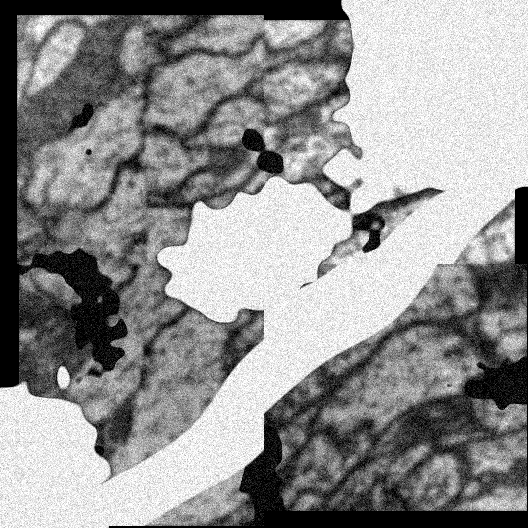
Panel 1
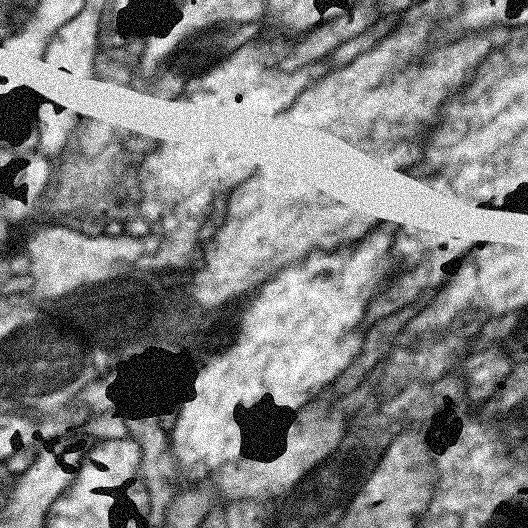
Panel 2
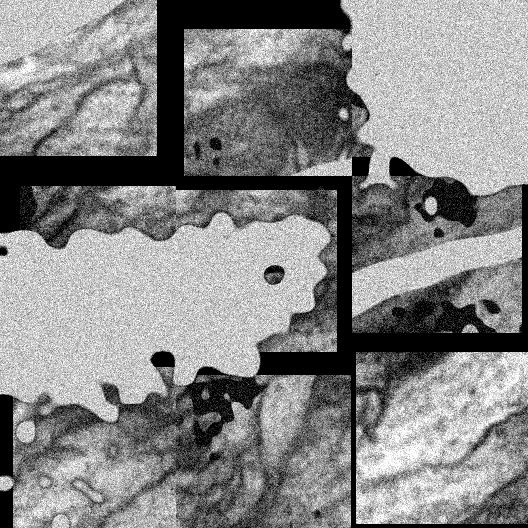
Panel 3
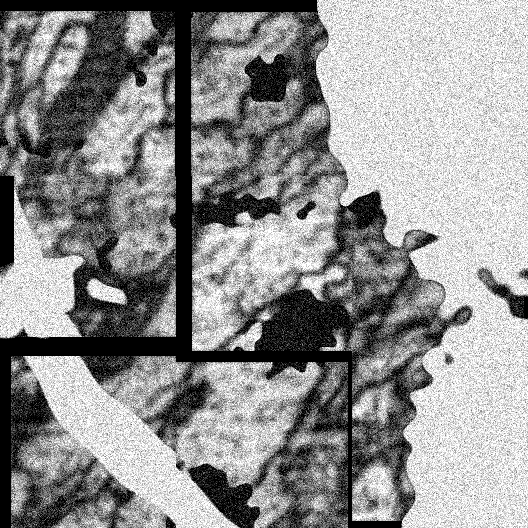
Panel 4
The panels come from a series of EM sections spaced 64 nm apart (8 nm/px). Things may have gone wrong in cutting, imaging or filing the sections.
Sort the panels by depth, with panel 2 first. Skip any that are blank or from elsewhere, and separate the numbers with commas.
2, 3, 4, 1

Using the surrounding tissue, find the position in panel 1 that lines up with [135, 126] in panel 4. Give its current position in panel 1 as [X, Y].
[112, 148]

